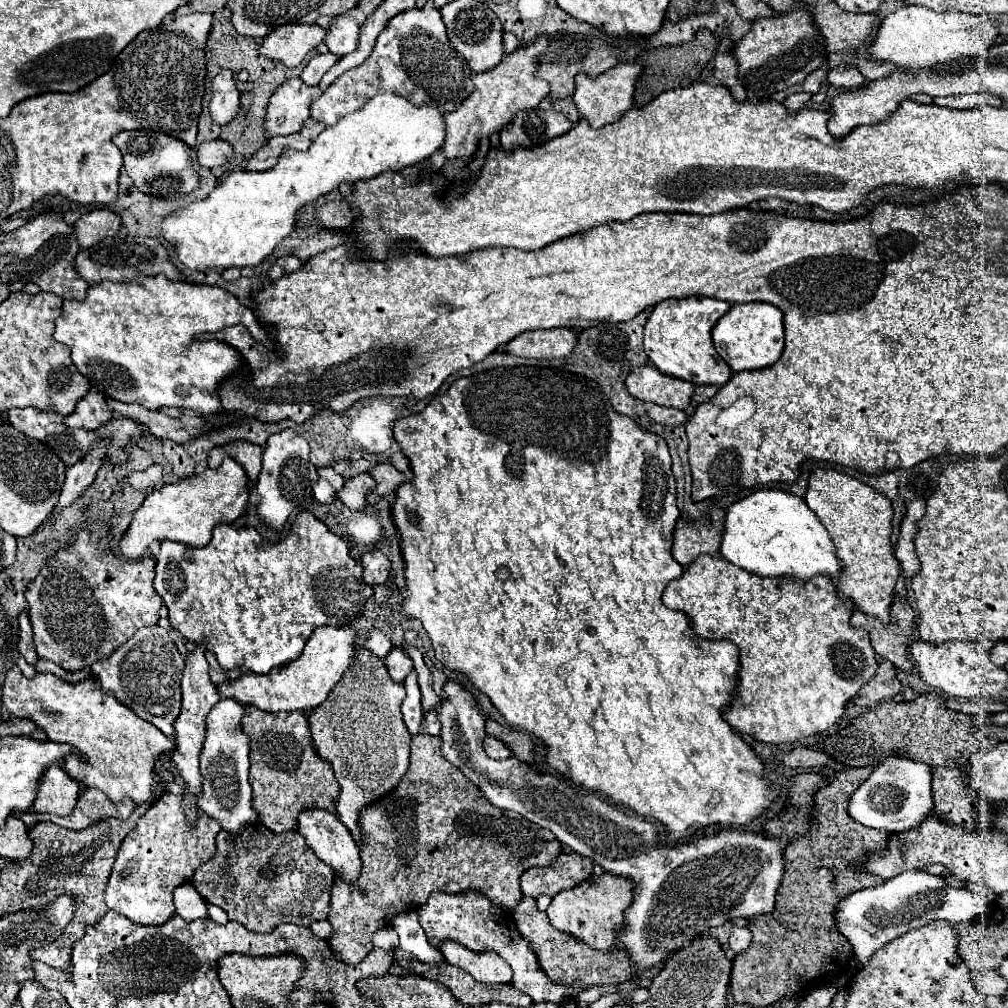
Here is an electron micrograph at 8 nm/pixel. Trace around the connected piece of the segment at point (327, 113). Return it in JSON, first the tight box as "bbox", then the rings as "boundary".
{"bbox":[312,2,472,126],"boundary":[[[428,2],[424,8],[404,10],[394,16],[394,20],[380,32],[364,64],[344,72],[318,100],[312,102],[312,118],[326,126],[334,126],[342,116],[362,108],[366,100],[380,90],[394,92],[416,106],[432,104],[442,112],[452,112],[472,92],[470,74],[470,66],[446,36],[440,10],[434,2]]]}

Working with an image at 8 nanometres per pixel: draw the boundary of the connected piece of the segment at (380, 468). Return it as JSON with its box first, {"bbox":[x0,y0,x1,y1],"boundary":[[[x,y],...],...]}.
{"bbox":[368,464,404,500],"boundary":[[[378,464],[372,472],[368,472],[376,480],[376,488],[370,494],[370,500],[382,500],[382,498],[394,498],[394,488],[398,488],[404,482],[404,476],[392,466],[392,464]]]}

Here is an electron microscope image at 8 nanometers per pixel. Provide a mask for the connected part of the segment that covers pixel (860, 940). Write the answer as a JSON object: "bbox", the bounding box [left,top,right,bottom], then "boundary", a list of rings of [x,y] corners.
{"bbox":[834,876,986,966],"boundary":[[[898,876],[880,886],[852,892],[834,910],[834,926],[842,932],[858,952],[858,966],[864,966],[872,954],[900,934],[922,928],[934,920],[952,924],[970,922],[982,916],[986,902],[964,888],[950,888],[944,880],[898,880]]]}

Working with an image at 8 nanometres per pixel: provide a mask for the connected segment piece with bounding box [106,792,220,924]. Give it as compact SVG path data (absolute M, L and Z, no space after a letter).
M166 792L162 798L158 798L146 814L138 820L136 828L122 840L122 846L118 850L112 876L106 888L106 906L128 920L136 924L164 924L172 914L174 914L174 902L172 902L172 892L178 884L184 884L190 880L190 876L196 872L196 868L210 860L210 854L214 854L214 838L220 832L220 824L206 816L202 810L198 810L198 824L190 824L186 820L186 814L182 810L182 794L172 794Z

